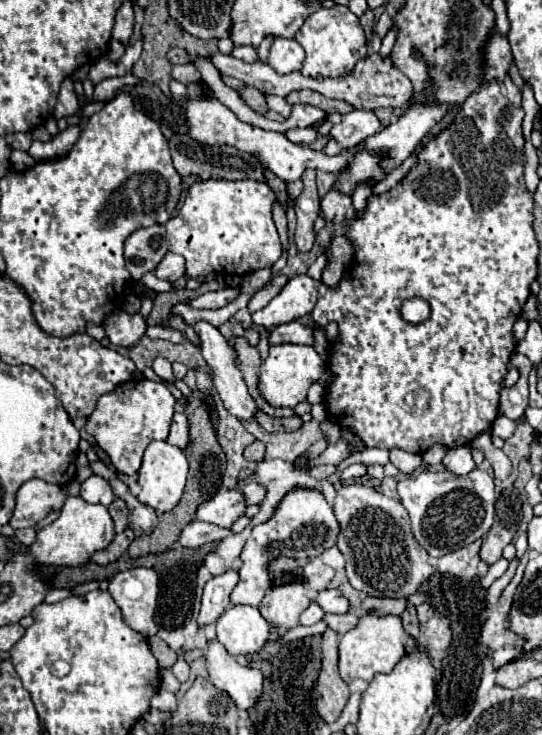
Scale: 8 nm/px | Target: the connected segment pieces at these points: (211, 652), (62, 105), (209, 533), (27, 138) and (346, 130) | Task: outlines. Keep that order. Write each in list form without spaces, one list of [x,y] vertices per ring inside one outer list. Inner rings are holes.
[[[213,640],[205,652],[207,672],[211,682],[227,692],[239,710],[249,710],[261,696],[263,674],[259,670],[239,666],[233,656],[227,654],[223,644]]]
[[[66,78],[61,84],[57,106],[55,106],[55,112],[53,112],[57,120],[65,118],[65,116],[73,116],[81,110],[79,100],[77,100],[77,96],[72,90],[73,86],[73,81],[70,78]]]
[[[193,520],[191,524],[187,524],[181,532],[181,538],[179,538],[179,546],[185,546],[185,548],[199,548],[207,542],[215,542],[215,540],[223,540],[225,536],[231,536],[233,530],[231,528],[221,528],[221,526],[215,526],[215,524],[209,524],[209,522],[199,522],[199,520]]]
[[[19,132],[13,134],[13,141],[10,146],[13,150],[27,151],[32,141],[30,132]]]
[[[353,110],[341,116],[341,120],[333,126],[331,136],[347,150],[377,132],[379,132],[379,120],[373,110]]]

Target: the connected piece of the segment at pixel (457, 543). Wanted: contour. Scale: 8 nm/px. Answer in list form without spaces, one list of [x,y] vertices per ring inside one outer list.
[[[425,468],[409,478],[403,478],[397,492],[401,504],[409,512],[415,540],[427,548],[433,558],[469,546],[471,542],[483,538],[493,524],[495,486],[493,478],[479,468],[471,470],[467,476],[455,476],[447,470],[429,472]]]

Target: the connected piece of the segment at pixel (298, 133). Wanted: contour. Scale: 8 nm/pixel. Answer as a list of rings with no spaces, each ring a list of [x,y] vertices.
[[[295,128],[295,130],[287,130],[287,138],[299,146],[307,146],[315,142],[317,132],[313,128]]]

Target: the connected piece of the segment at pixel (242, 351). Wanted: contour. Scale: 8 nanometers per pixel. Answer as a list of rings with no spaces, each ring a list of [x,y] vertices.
[[[233,338],[233,340],[229,340],[229,344],[235,346],[235,350],[237,350],[237,366],[245,374],[245,382],[249,386],[249,392],[251,392],[257,408],[269,416],[295,416],[291,408],[287,408],[287,406],[275,408],[261,396],[261,392],[259,392],[259,366],[261,366],[259,350],[249,346],[245,338]]]

